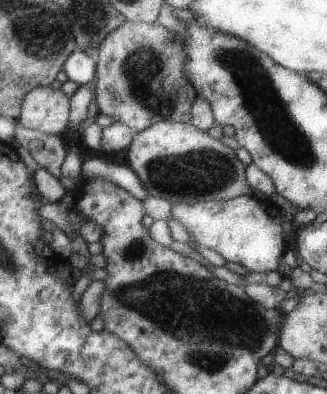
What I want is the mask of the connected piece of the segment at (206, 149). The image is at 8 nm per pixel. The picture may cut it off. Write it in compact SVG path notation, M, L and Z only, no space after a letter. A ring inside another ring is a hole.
M162 119L135 133L127 149L127 164L141 180L148 196L167 200L172 205L193 205L252 195L253 189L245 177L245 166L235 152L190 122Z

